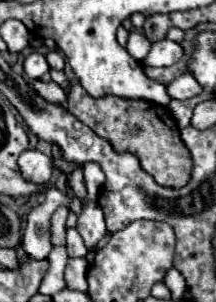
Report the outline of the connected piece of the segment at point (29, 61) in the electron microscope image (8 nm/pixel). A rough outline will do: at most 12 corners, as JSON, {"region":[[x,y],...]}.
{"region":[[35,53],[25,57],[27,77],[39,79],[49,71],[45,57]]}

